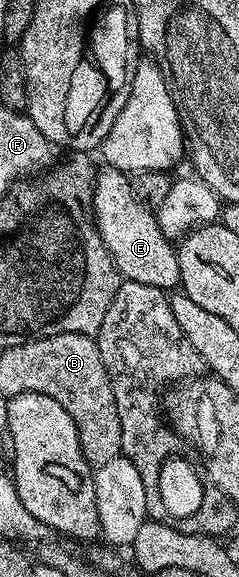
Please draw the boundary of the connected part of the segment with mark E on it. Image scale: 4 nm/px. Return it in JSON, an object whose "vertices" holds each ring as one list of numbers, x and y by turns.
{"vertices":[[105,164,98,169,93,193,93,218,122,279,153,285,166,292,180,287,177,251,159,228,156,213,133,195,130,175,122,167]]}

